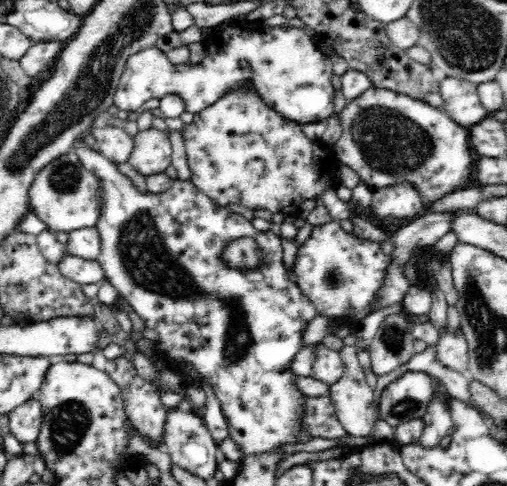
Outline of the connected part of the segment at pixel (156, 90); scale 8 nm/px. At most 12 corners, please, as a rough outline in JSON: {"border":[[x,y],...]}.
{"border":[[233,21],[197,65],[129,56],[128,113],[171,94],[196,116],[254,81],[287,120],[333,116],[332,60],[301,24]]}

